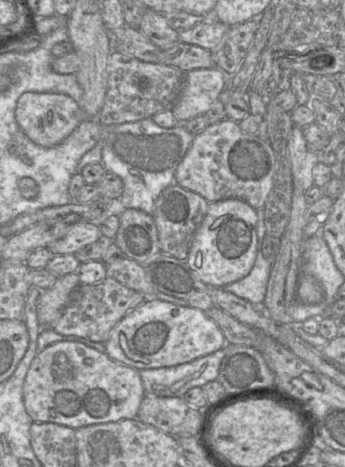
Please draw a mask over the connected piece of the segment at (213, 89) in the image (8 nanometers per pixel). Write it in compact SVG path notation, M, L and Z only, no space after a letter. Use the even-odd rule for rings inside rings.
M219 68L187 71L179 99L171 110L180 123L188 121L205 114L223 90L224 78Z

